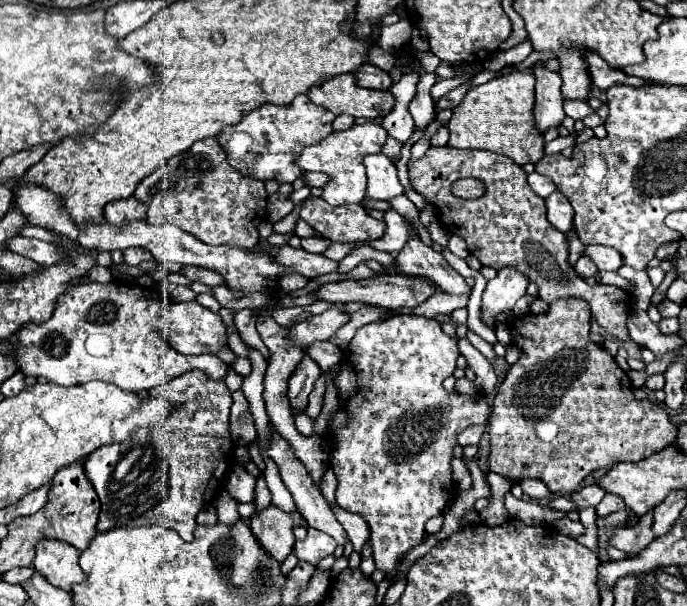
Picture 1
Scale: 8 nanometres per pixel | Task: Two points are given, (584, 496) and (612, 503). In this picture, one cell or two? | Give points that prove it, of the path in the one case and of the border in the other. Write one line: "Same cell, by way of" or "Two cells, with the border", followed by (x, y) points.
Two cells, with the border (595, 507), (602, 501), (602, 498), (605, 496), (605, 493)

